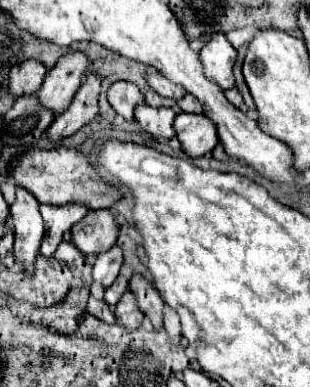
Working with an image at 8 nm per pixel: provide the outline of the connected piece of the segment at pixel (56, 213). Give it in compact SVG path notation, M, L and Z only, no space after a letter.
M40 205L40 213L44 217L46 235L56 235L56 239L64 239L64 233L78 223L88 209L86 207L48 207Z

